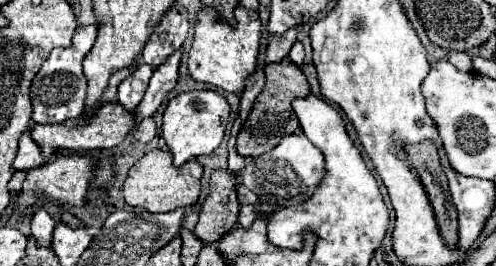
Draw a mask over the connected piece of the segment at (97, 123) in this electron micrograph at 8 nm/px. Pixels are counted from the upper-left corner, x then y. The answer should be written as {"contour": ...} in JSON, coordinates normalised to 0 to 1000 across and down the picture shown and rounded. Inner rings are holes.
{"contour":[[[208,387],[188,447],[179,455],[135,455],[127,470],[67,470],[63,508],[75,530],[75,545],[87,560],[91,583],[103,583],[115,560],[139,560],[139,568],[183,568],[183,560],[216,560],[244,538],[256,500],[272,477],[272,425],[256,417],[244,387]]]}

